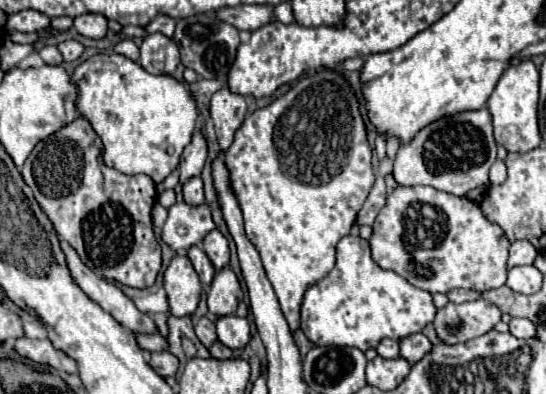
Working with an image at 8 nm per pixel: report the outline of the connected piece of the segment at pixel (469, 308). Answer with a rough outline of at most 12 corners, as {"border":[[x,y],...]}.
{"border":[[486,299],[438,309],[442,341],[458,343],[488,333],[500,309]]}

